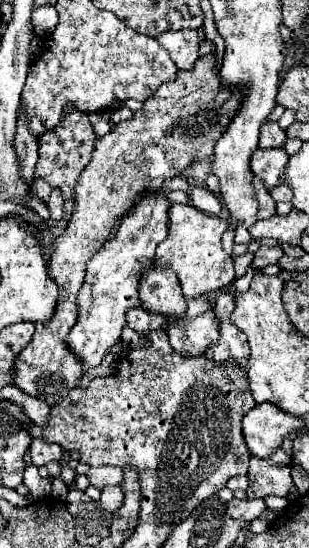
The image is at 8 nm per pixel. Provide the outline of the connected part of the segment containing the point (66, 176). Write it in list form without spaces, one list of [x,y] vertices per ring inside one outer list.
[[[71,104],[65,106],[61,124],[39,136],[39,160],[35,166],[35,174],[33,174],[33,194],[41,202],[47,204],[51,190],[57,188],[57,190],[61,190],[61,196],[65,200],[73,200],[77,178],[91,160],[95,140],[97,140],[97,134],[91,126],[87,114],[75,110],[75,106],[71,106]]]

